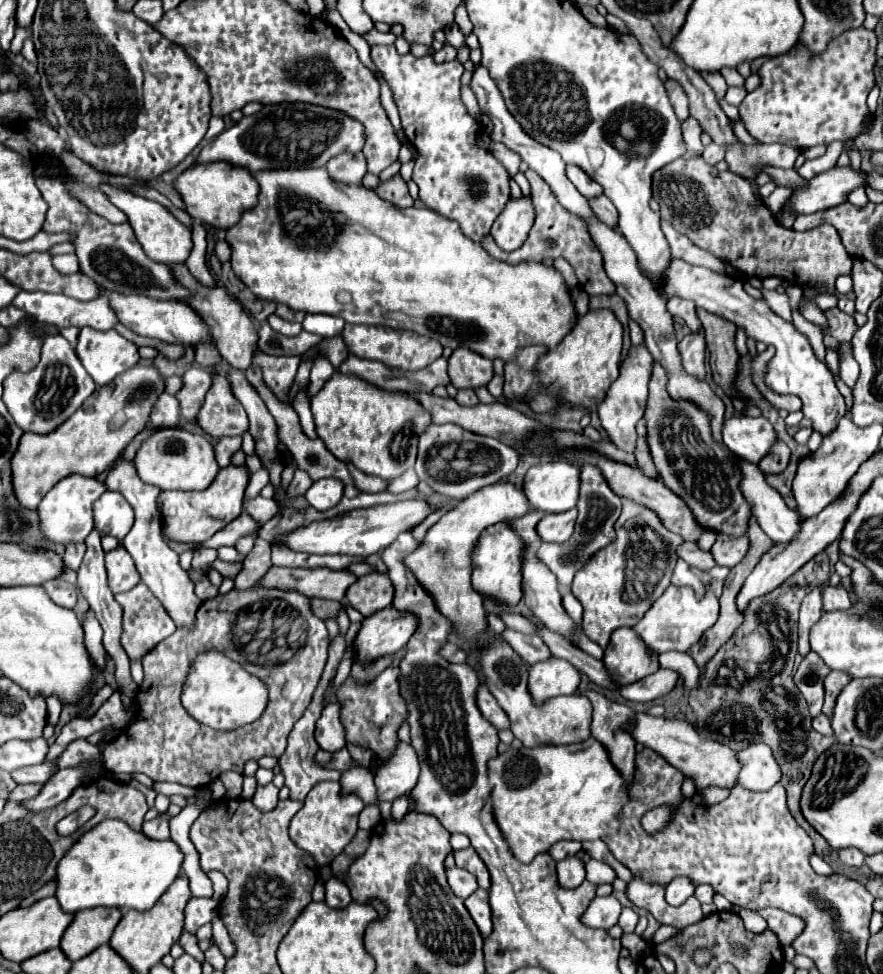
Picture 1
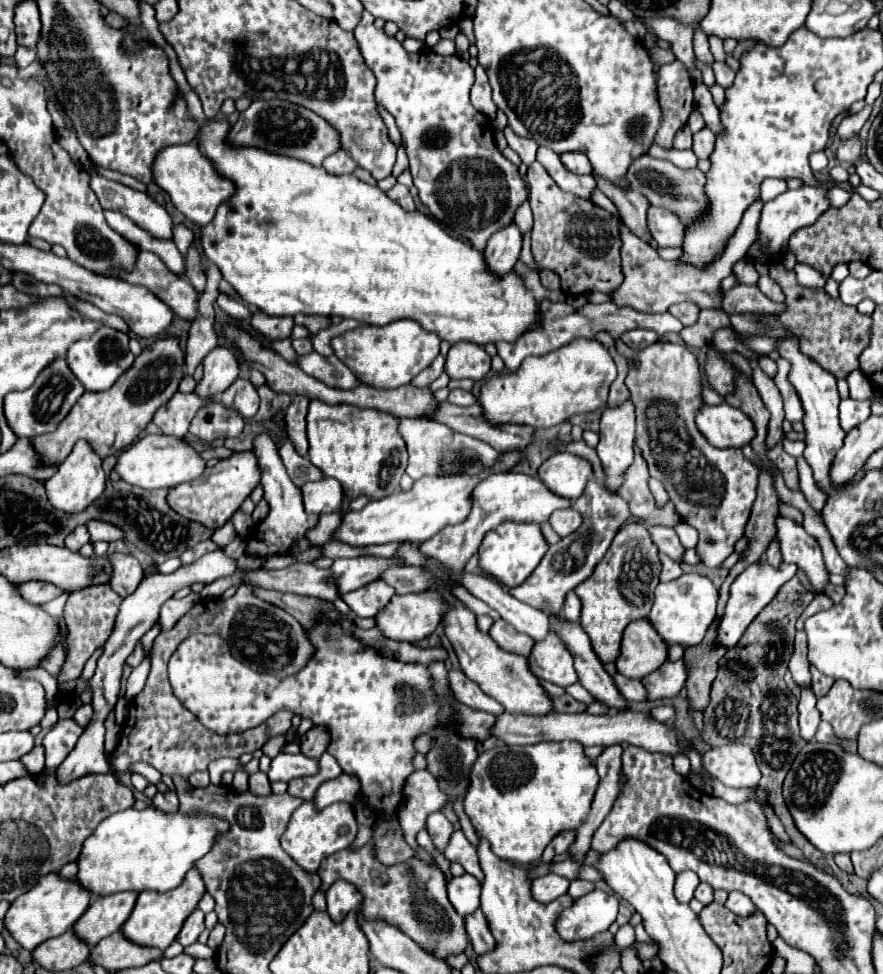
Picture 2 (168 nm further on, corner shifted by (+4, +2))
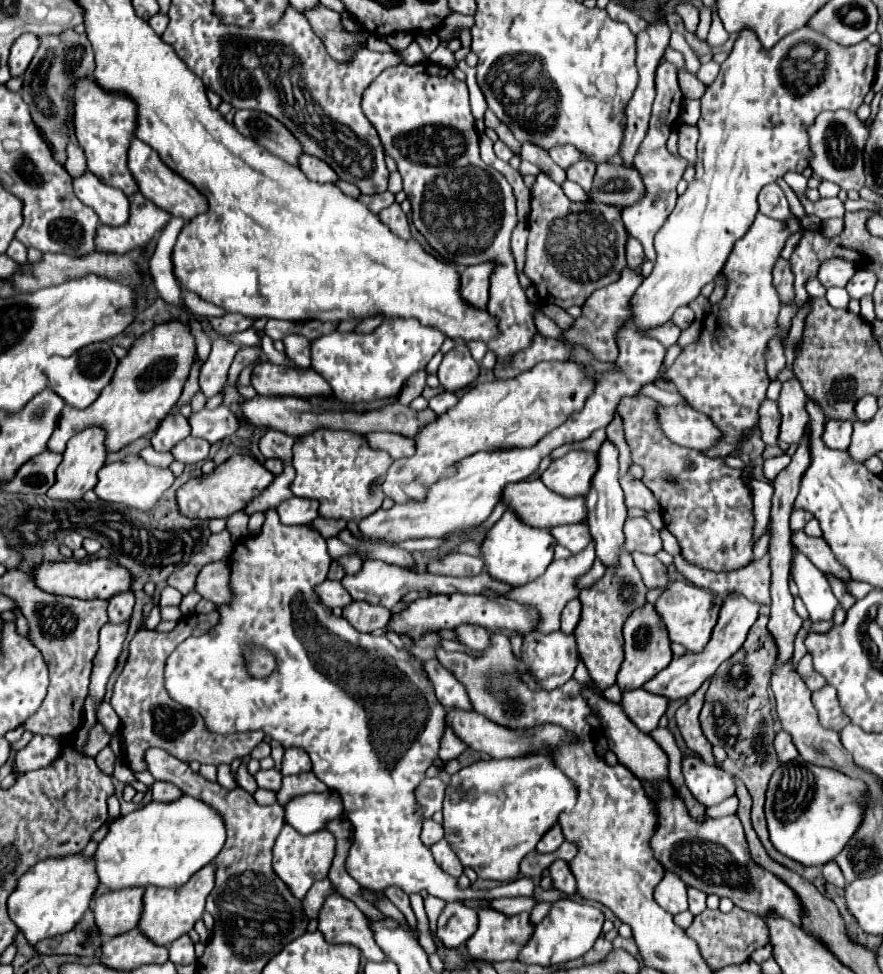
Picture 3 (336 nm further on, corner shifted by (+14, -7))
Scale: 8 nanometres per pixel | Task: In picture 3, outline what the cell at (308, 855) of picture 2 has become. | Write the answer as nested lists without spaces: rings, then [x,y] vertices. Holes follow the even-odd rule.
[[[284,824],[280,836],[276,838],[276,844],[274,844],[272,868],[290,886],[294,896],[298,896],[302,900],[314,880],[322,880],[328,876],[328,870],[330,870],[330,864],[334,858],[334,850],[336,850],[336,838],[332,832],[318,830],[310,836],[302,836],[290,824]]]

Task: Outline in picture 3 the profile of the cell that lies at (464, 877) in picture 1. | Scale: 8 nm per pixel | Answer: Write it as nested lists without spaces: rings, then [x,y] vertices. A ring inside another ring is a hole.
[[[454,900],[444,906],[438,918],[438,936],[442,938],[446,948],[456,948],[474,934],[476,926],[476,910],[466,906],[462,900]]]

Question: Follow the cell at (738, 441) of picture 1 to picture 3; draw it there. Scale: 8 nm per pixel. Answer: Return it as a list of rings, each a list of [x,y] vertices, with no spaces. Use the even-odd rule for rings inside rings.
[[[682,404],[670,408],[660,406],[658,420],[662,432],[678,446],[706,452],[714,448],[722,438],[720,428],[706,414],[690,406],[682,406]]]

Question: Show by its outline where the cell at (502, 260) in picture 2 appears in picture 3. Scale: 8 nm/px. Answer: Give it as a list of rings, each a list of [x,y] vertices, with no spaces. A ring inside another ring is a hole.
[[[494,260],[468,266],[462,272],[462,296],[466,298],[466,302],[478,308],[486,308],[492,272],[494,272]]]

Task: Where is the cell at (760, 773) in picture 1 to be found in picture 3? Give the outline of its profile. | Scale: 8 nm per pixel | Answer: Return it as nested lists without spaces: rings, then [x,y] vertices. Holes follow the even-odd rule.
[[[698,756],[682,760],[682,774],[688,790],[704,806],[714,806],[736,792],[736,782],[720,764],[706,764]]]

